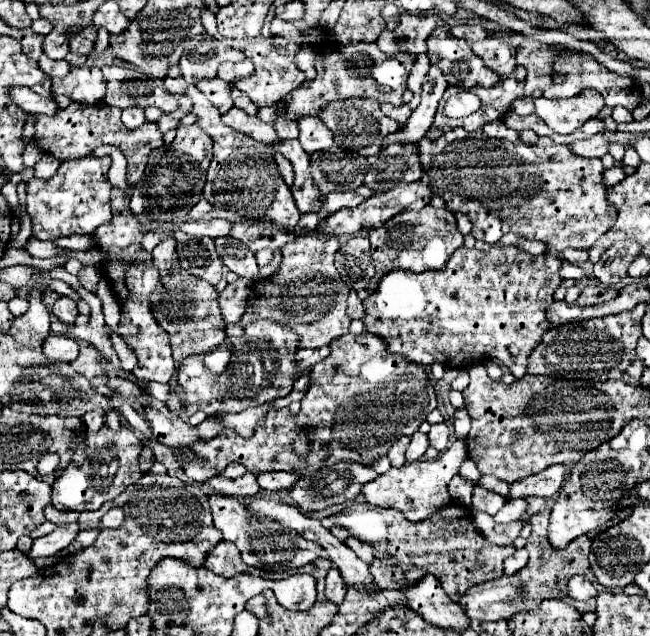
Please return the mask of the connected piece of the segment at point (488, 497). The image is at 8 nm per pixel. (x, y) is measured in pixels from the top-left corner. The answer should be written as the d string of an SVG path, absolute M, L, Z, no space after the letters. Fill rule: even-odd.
M475 486L471 506L473 506L473 510L481 510L481 512L487 512L487 514L497 514L497 510L501 510L501 496L495 494L495 492L489 492L481 486Z

